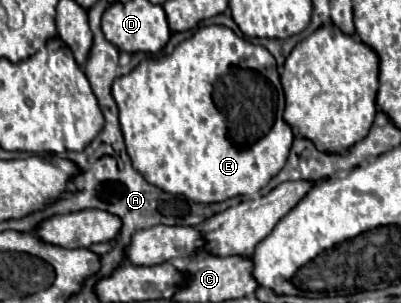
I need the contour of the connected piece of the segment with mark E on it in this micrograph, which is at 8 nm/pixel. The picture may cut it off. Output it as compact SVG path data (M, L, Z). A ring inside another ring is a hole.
M222 25L200 27L190 39L182 41L174 49L172 55L160 57L160 59L146 59L146 61L142 61L132 73L128 73L124 77L118 77L114 81L112 97L114 97L116 105L118 105L120 129L122 129L126 151L128 151L128 155L132 159L134 169L138 173L142 173L148 183L160 187L162 191L172 193L172 195L184 195L186 199L192 199L196 203L220 203L220 201L226 201L226 199L236 197L236 195L252 195L252 193L260 191L284 167L284 163L288 159L288 151L290 151L292 141L294 141L292 129L282 119L282 113L284 113L284 91L282 91L282 85L280 85L280 77L278 77L278 69L276 69L274 57L264 47L254 45L254 43L238 37L234 31L230 31L228 27L222 27Z

